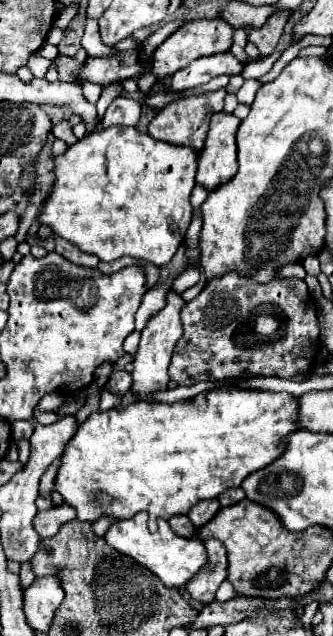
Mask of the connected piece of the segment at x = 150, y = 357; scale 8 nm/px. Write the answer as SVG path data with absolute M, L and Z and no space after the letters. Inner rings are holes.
M170 290L164 310L160 310L160 314L154 314L148 320L148 326L144 326L144 330L142 330L142 338L140 338L140 346L136 350L136 356L134 356L134 370L132 370L132 378L134 378L132 392L140 394L142 400L146 400L150 392L168 388L168 382L170 382L168 364L170 364L170 358L172 358L172 350L174 350L178 338L182 336L180 310L182 310L184 304L186 304L184 298L178 292Z

